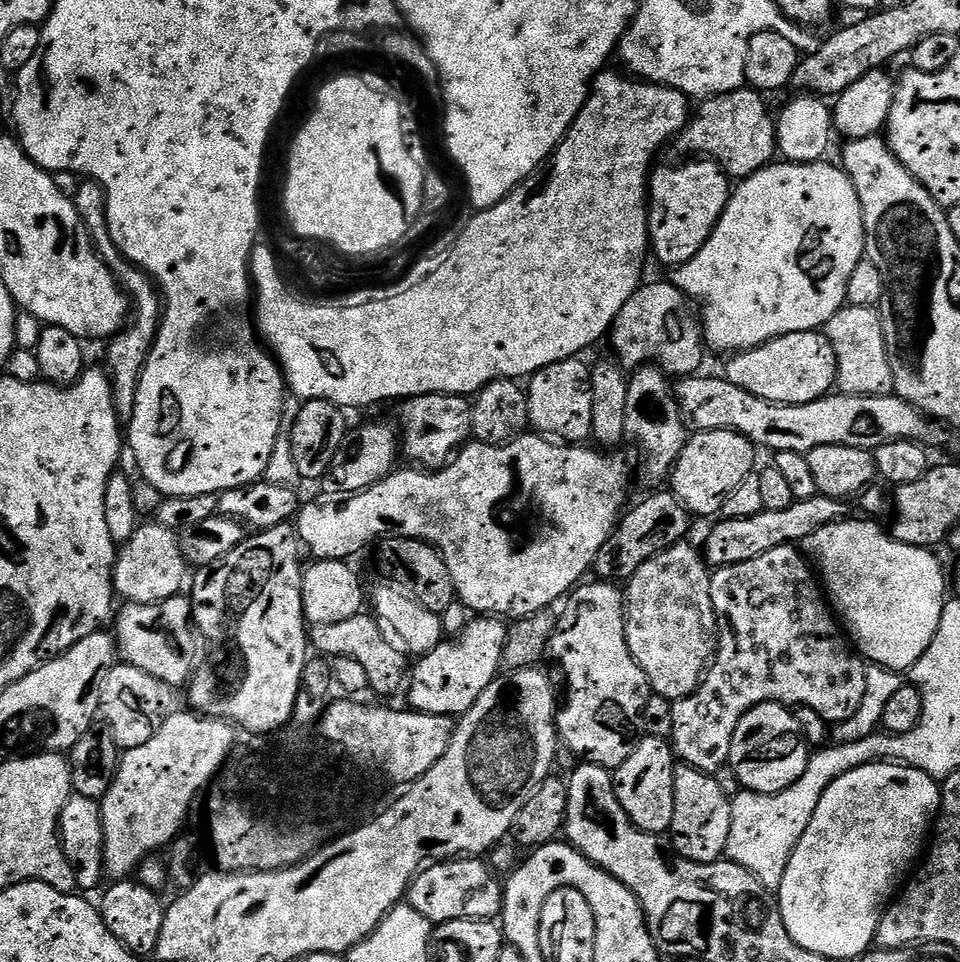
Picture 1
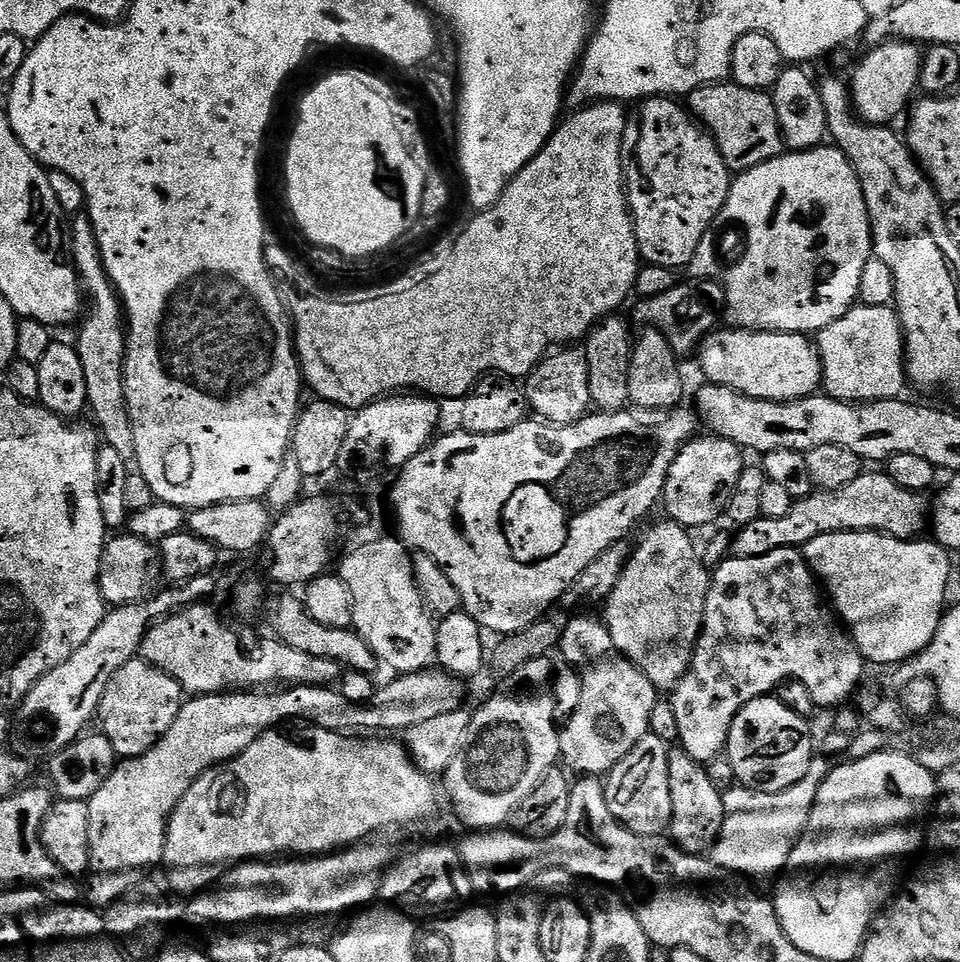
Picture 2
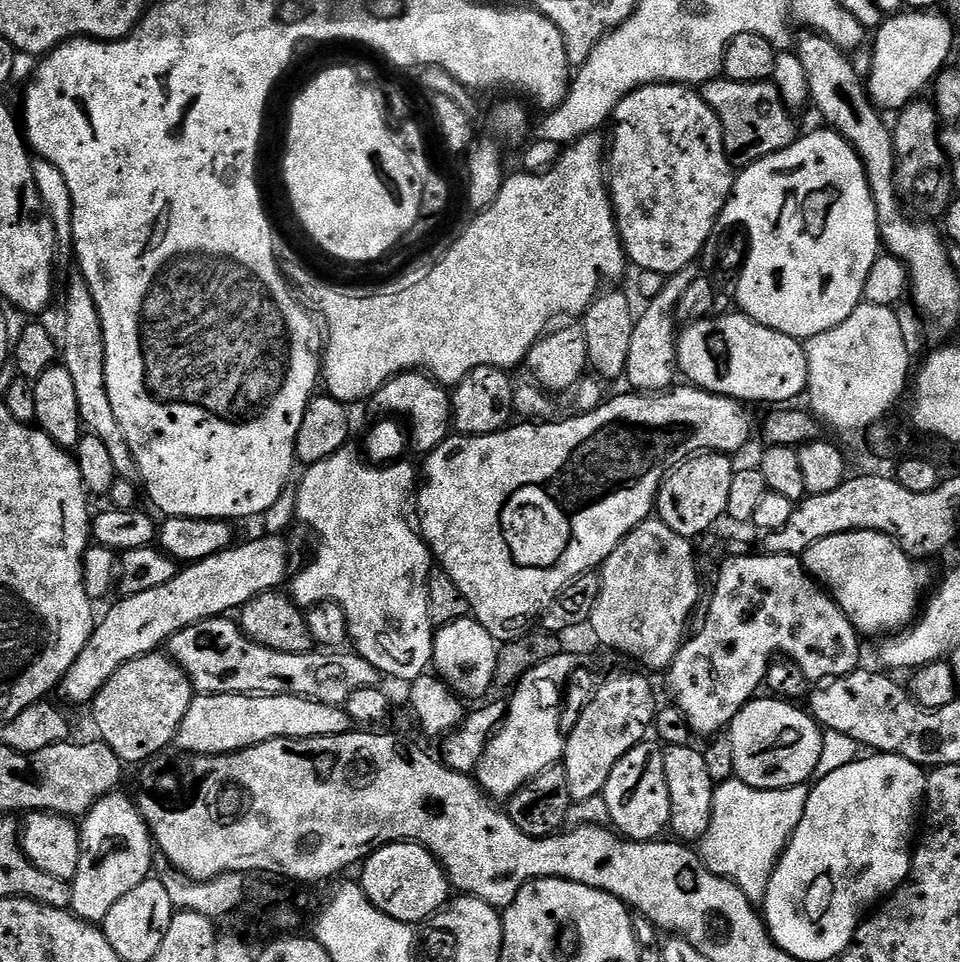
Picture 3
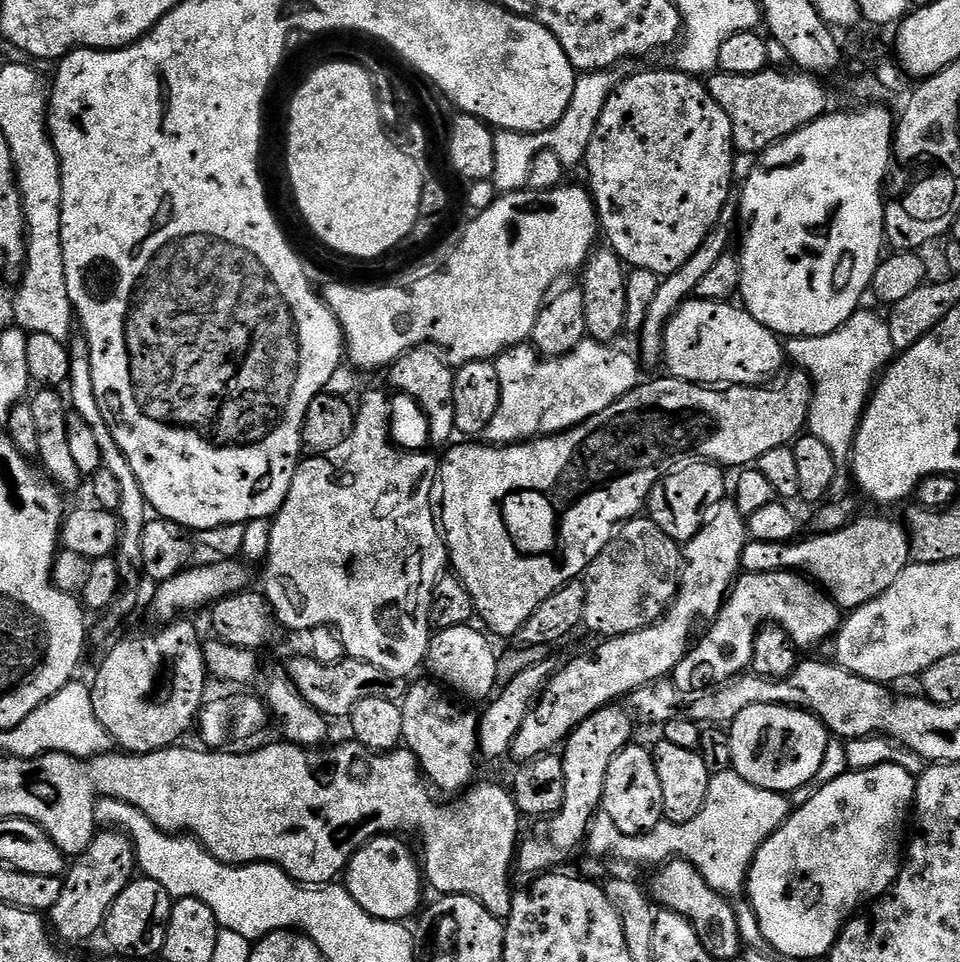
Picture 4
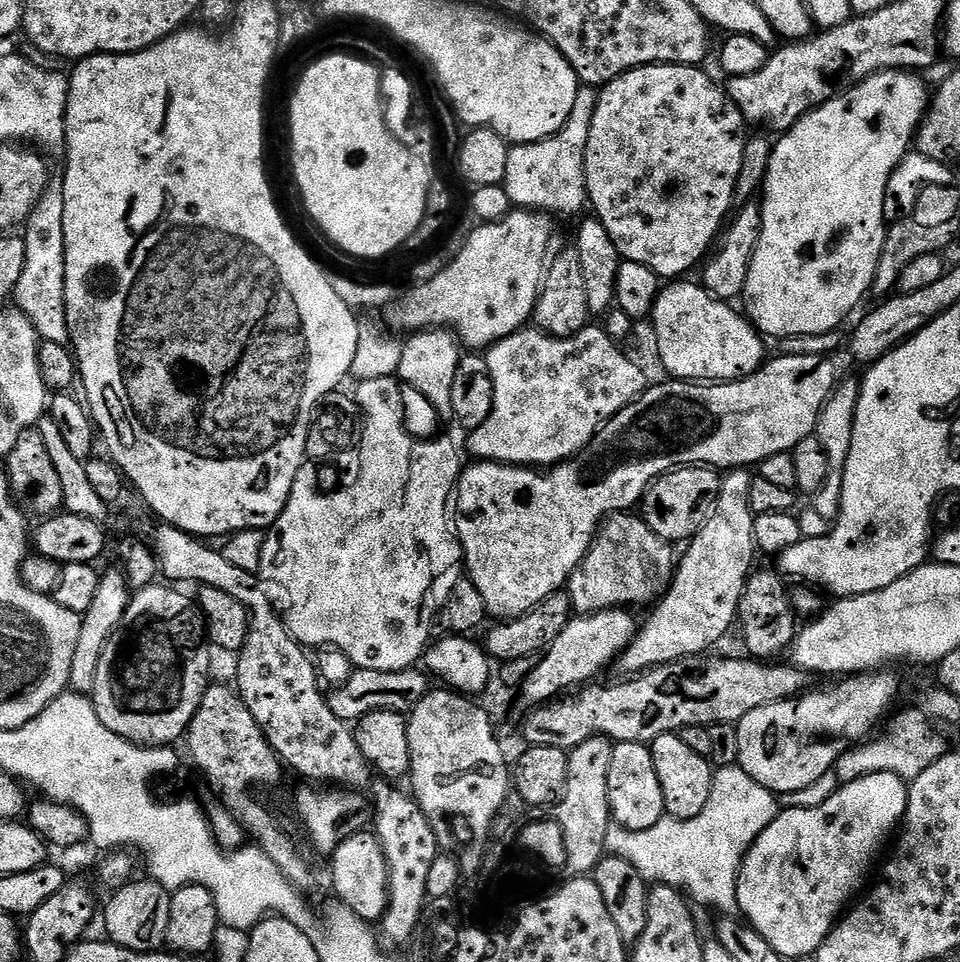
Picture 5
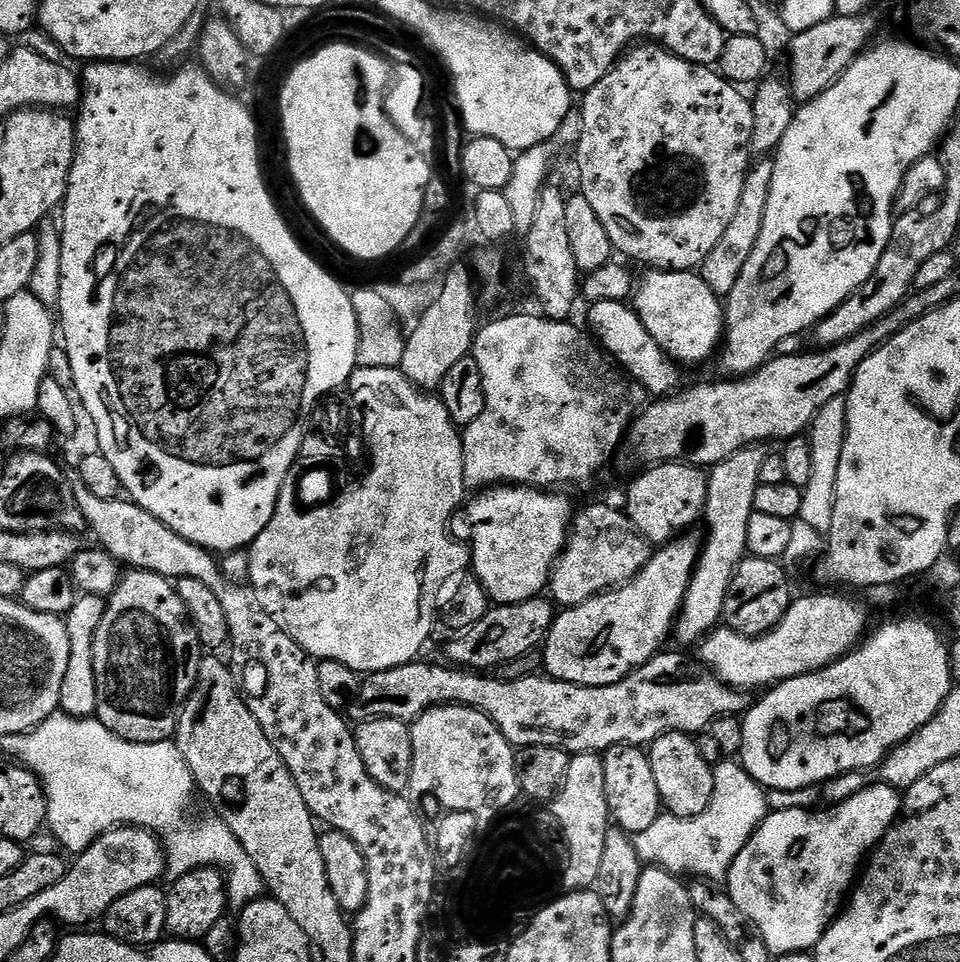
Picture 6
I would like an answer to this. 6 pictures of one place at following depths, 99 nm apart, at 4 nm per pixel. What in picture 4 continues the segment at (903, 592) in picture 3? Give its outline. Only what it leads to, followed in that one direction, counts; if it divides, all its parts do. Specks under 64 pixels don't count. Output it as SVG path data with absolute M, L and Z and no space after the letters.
M864 516L836 532L812 534L809 540L775 544L749 539L740 566L744 572L799 572L823 588L841 609L851 610L882 595L909 562L910 536L905 525L884 516Z

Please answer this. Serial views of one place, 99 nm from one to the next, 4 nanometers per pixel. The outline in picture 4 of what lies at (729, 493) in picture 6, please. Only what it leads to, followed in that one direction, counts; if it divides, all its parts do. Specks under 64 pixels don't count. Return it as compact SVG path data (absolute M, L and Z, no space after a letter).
M721 503L701 524L698 534L683 545L684 565L678 577L678 595L664 617L637 632L601 639L593 652L574 657L565 668L557 667L544 685L540 699L526 714L522 730L518 730L518 738L512 743L511 759L523 762L559 749L569 734L599 708L607 708L619 701L616 700L619 696L627 697L640 688L671 677L693 643L696 627L703 620L711 622L719 616L741 571L742 550L749 539L746 518L735 503Z

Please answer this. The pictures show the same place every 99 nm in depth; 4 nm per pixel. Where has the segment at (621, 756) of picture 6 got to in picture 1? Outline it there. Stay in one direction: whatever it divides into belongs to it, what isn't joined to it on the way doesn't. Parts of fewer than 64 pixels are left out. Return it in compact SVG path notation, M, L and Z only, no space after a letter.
M645 735L634 754L630 754L630 758L626 758L626 762L615 769L612 777L614 794L635 828L657 834L667 833L671 829L674 818L674 774L677 767L671 743Z

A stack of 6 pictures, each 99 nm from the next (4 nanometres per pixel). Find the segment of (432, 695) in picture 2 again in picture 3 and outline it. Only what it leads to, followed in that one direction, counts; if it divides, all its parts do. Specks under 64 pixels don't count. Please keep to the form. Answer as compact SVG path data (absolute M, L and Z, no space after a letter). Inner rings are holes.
M200 694L182 718L174 744L184 754L221 756L274 738L330 738L353 731L347 707L326 706L301 696L243 696L242 694ZM123 791L111 792L91 808L82 818L80 829L80 857L78 874L72 885L72 913L87 924L103 925L106 914L138 882L149 879L152 868L154 841L148 823L142 818L135 799L123 796Z

